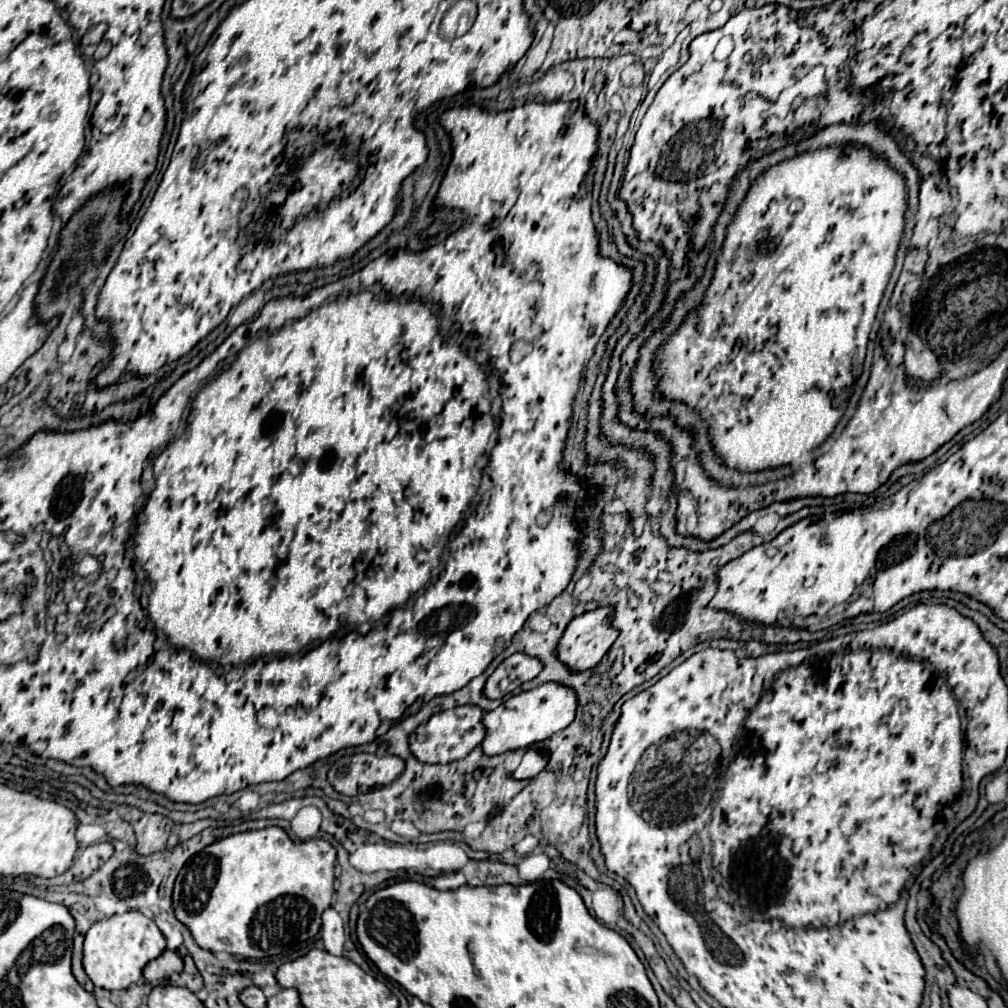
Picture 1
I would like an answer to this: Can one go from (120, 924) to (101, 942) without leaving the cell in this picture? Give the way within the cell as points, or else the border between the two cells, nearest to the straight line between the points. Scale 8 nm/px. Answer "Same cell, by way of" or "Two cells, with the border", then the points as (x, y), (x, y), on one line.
Same cell, by way of (111, 937)

